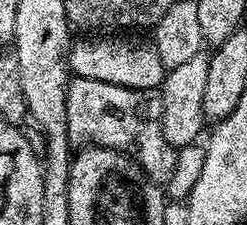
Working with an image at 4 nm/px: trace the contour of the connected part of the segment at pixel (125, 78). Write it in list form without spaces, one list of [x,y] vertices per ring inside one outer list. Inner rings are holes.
[[[82,37],[68,48],[68,67],[77,78],[108,81],[134,90],[161,88],[164,68],[153,46],[129,43],[126,37]]]

